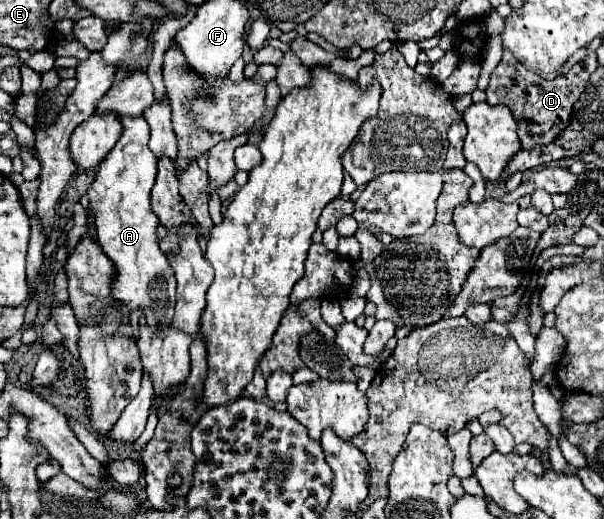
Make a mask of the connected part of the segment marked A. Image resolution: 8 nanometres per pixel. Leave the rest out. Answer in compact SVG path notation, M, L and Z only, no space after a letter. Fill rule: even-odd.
M144 116L120 118L120 124L124 128L122 136L120 136L118 144L112 148L112 152L98 166L96 180L92 182L88 194L90 194L90 204L92 204L94 212L96 212L98 240L102 244L106 256L116 266L116 278L112 282L112 296L118 302L122 302L128 310L144 308L148 324L154 330L160 330L164 324L170 322L170 318L174 314L174 306L176 306L176 280L174 280L172 266L168 264L166 256L158 248L158 240L156 240L158 218L156 218L156 214L152 214L152 206L150 206L150 190L152 190L154 178L156 178L156 156L152 154L152 150L148 150L150 130L148 130L148 122L144 120Z

